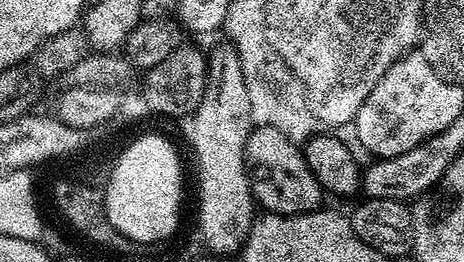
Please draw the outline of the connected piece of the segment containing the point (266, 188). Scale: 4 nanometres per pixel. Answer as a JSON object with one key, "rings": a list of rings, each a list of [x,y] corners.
{"rings":[[[266,124],[254,127],[245,140],[245,171],[249,174],[249,187],[253,190],[253,199],[261,204],[266,213],[275,216],[297,216],[300,212],[316,212],[322,207],[323,189],[313,177],[305,161],[304,151],[294,141],[289,140],[279,130]]]}

